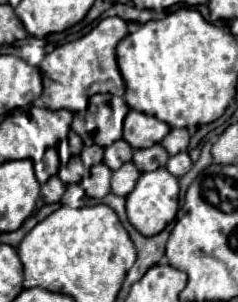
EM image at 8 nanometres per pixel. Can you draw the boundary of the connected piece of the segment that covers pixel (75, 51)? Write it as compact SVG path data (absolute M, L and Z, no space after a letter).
M104 18L96 28L92 28L80 40L58 46L54 52L46 54L40 62L44 92L39 98L39 105L48 110L70 110L80 112L88 106L88 98L94 94L114 94L122 96L122 76L116 64L116 44L128 34L126 22L122 18Z

